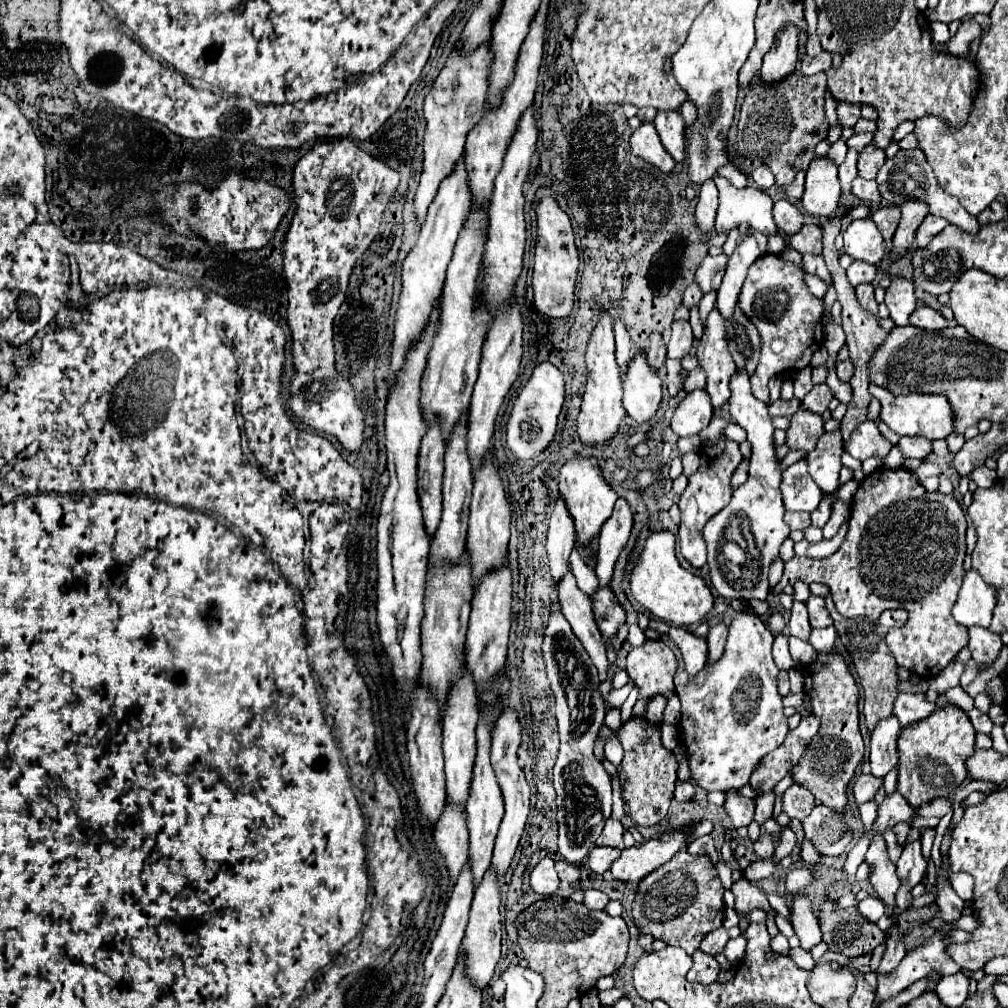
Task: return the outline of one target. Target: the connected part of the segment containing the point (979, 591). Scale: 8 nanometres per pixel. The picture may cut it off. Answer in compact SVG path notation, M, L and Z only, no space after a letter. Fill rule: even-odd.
M966 571L964 585L952 609L956 623L964 627L976 627L976 625L990 627L994 607L996 607L994 589L990 589L990 585L986 585L978 573Z

